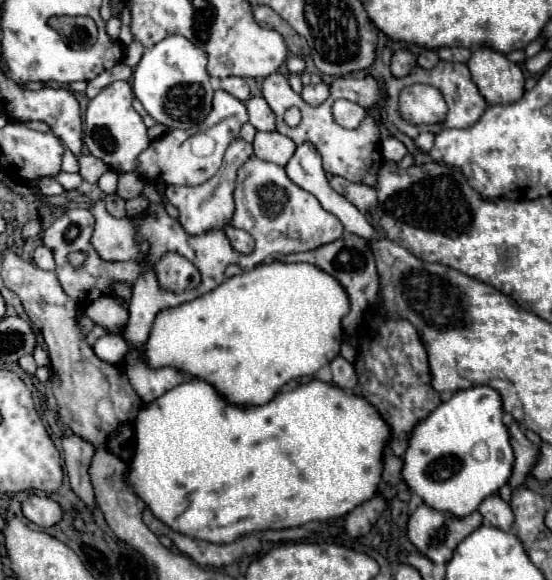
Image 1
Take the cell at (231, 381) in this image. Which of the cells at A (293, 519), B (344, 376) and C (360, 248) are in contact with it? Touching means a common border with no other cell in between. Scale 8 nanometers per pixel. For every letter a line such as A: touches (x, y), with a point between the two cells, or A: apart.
A: touches (229, 400)
B: touches (332, 360)
C: touches (328, 274)

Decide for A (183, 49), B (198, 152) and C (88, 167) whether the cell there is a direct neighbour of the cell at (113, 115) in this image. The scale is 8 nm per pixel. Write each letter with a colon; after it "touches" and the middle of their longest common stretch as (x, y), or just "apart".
A: touches (132, 89)
B: touches (139, 154)
C: touches (99, 159)

